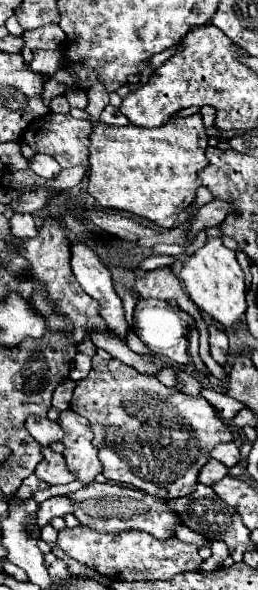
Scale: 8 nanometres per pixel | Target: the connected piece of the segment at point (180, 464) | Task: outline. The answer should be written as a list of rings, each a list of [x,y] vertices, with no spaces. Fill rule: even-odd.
[[[93,356],[93,370],[85,378],[85,384],[77,384],[77,390],[79,388],[85,388],[85,410],[75,412],[85,416],[91,424],[91,430],[95,434],[93,444],[99,446],[103,476],[147,494],[161,498],[181,498],[191,494],[197,484],[197,474],[209,460],[213,446],[235,440],[235,436],[229,432],[229,426],[215,416],[211,404],[205,398],[193,398],[179,390],[167,388],[155,376],[141,374],[133,366],[127,366],[117,358],[103,360],[99,356]]]

